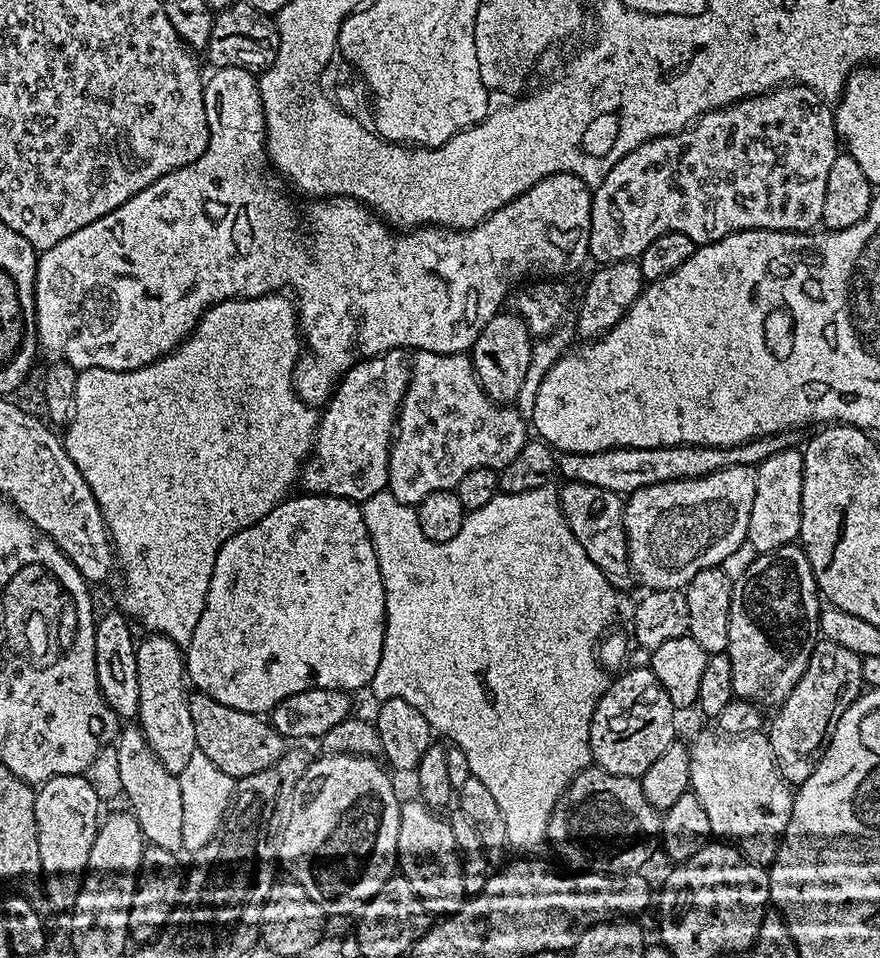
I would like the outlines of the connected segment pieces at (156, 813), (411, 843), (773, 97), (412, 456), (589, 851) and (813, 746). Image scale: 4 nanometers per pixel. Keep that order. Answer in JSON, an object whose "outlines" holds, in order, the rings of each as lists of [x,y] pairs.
{"outlines":[[[[139,726],[121,727],[114,741],[115,748],[116,776],[120,779],[120,788],[124,791],[125,798],[128,799],[127,807],[138,818],[138,826],[142,826],[145,841],[154,846],[162,846],[162,850],[179,853],[184,848],[182,842],[182,786],[179,775],[166,770],[166,766],[162,766],[162,762],[158,762],[154,750],[150,750],[150,742]]],[[[419,798],[405,799],[400,805],[396,851],[399,875],[410,882],[414,894],[418,894],[428,913],[436,918],[453,916],[455,912],[462,910],[466,899],[462,886],[460,851],[456,849],[454,830],[451,823],[440,816],[443,815],[437,809],[428,807]]],[[[782,84],[771,92],[763,92],[761,96],[752,96],[749,100],[739,100],[727,104],[725,108],[715,108],[699,116],[695,122],[680,132],[669,136],[659,136],[653,140],[642,142],[626,158],[622,158],[606,174],[601,184],[595,185],[592,193],[592,213],[590,214],[590,242],[588,255],[597,265],[613,264],[623,260],[635,260],[658,238],[667,232],[686,234],[697,246],[712,244],[735,232],[750,232],[753,230],[767,230],[769,232],[806,232],[813,231],[822,221],[822,202],[826,202],[826,182],[830,182],[830,166],[834,166],[834,158],[838,155],[838,137],[836,135],[836,118],[834,108],[829,101],[805,84]]],[[[417,351],[410,360],[408,389],[400,403],[392,433],[392,449],[388,451],[387,491],[392,492],[398,502],[418,505],[426,494],[434,494],[434,490],[455,489],[462,474],[470,474],[470,470],[504,468],[529,439],[530,428],[519,409],[485,394],[476,377],[471,355]]],[[[589,766],[583,768],[583,770],[571,780],[568,784],[568,789],[558,798],[558,802],[550,814],[547,843],[550,845],[550,848],[552,844],[553,850],[568,863],[565,865],[571,866],[573,869],[581,872],[606,872],[610,876],[626,876],[630,872],[640,872],[641,869],[643,869],[643,864],[646,863],[655,852],[658,852],[658,845],[660,843],[660,817],[661,813],[657,812],[654,806],[650,806],[650,802],[646,802],[646,794],[642,794],[642,786],[637,777],[615,776],[606,771],[605,768]]],[[[821,639],[816,645],[815,652],[812,653],[802,678],[798,678],[798,686],[794,686],[794,690],[790,690],[788,697],[775,709],[776,717],[773,720],[771,717],[766,728],[770,750],[774,750],[774,762],[778,766],[780,777],[788,785],[802,785],[806,782],[806,778],[810,778],[810,774],[814,774],[814,766],[818,766],[822,754],[828,749],[828,743],[838,722],[842,722],[842,714],[846,714],[849,706],[862,695],[864,687],[861,656],[854,650],[846,650],[846,646],[838,646],[838,642]]]]}

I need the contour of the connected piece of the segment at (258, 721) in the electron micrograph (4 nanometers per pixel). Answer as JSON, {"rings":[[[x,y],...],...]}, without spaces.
{"rings":[[[193,691],[188,697],[190,718],[194,718],[194,738],[198,751],[206,754],[222,774],[233,778],[258,774],[258,770],[266,770],[278,762],[286,751],[284,737],[278,735],[271,723],[263,715],[255,712],[234,710],[230,706],[222,706],[222,702],[214,702],[204,692]]]}

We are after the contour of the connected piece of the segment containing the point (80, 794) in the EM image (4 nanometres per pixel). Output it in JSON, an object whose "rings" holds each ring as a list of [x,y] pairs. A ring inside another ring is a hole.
{"rings":[[[87,775],[55,776],[36,788],[34,822],[38,822],[38,854],[42,858],[42,893],[56,912],[71,913],[90,862],[90,846],[100,829],[100,796]]]}

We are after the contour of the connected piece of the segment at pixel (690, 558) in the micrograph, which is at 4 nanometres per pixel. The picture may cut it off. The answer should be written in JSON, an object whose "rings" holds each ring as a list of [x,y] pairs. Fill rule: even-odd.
{"rings":[[[730,466],[726,470],[718,470],[712,474],[699,476],[693,480],[671,480],[670,482],[658,482],[654,486],[639,488],[624,500],[624,529],[628,539],[628,565],[632,567],[632,575],[637,581],[645,585],[645,589],[654,588],[678,588],[683,589],[698,574],[707,568],[723,565],[724,559],[738,546],[742,546],[748,539],[748,527],[750,526],[750,510],[754,507],[754,482],[756,481],[756,470],[750,466]]]}

